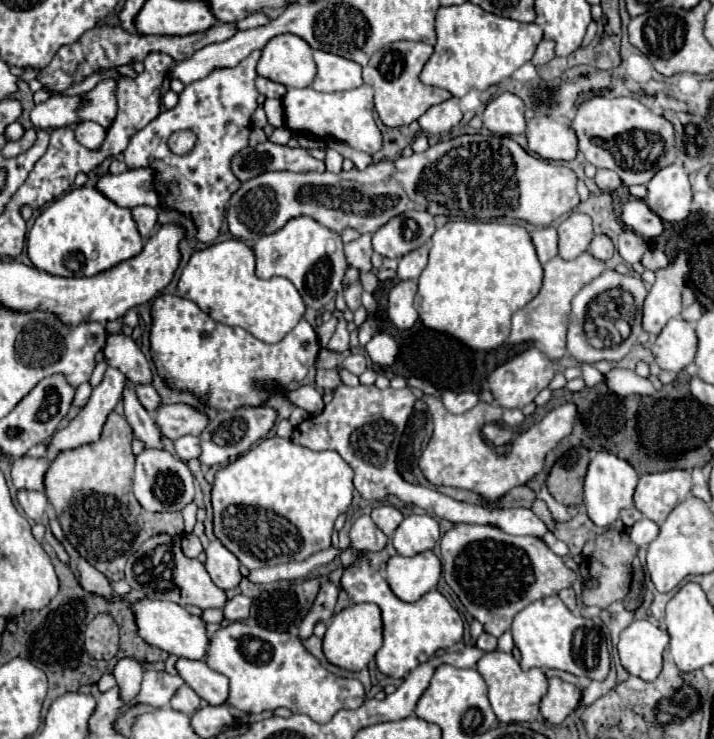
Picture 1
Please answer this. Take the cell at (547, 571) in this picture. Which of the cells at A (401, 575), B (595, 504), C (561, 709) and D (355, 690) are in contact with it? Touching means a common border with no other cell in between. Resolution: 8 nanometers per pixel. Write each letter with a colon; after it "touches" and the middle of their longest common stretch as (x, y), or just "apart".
A: touches (441, 567)
B: apart
C: apart
D: apart

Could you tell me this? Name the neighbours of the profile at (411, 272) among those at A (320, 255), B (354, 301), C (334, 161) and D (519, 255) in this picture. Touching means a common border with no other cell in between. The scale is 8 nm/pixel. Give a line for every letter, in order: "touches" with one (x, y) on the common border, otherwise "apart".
A: apart
B: apart
C: apart
D: touches (426, 264)

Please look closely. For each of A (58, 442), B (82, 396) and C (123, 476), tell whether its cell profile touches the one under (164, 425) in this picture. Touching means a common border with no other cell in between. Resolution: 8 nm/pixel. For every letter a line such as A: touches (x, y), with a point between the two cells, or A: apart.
A: apart
B: apart
C: apart

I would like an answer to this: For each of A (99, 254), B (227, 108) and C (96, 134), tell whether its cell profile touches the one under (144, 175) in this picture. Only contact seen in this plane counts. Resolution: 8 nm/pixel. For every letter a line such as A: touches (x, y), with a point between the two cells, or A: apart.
A: touches (111, 199)
B: touches (153, 181)
C: apart

